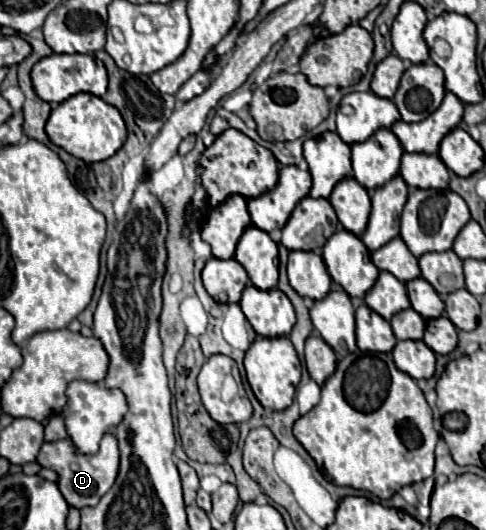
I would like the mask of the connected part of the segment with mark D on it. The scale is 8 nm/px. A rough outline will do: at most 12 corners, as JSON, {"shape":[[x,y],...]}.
{"shape":[[71,438],[43,442],[37,462],[59,476],[69,506],[95,506],[119,470],[117,438],[79,454]]}

